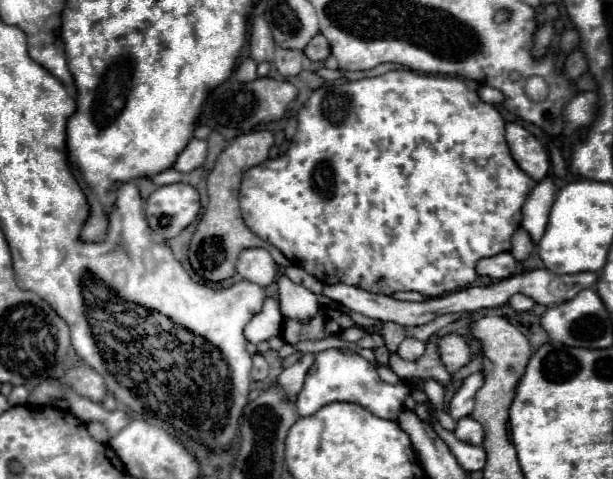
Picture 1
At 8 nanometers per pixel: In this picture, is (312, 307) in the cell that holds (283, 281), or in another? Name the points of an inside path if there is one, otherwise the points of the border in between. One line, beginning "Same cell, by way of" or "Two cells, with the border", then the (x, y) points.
Same cell, by way of (296, 297)

